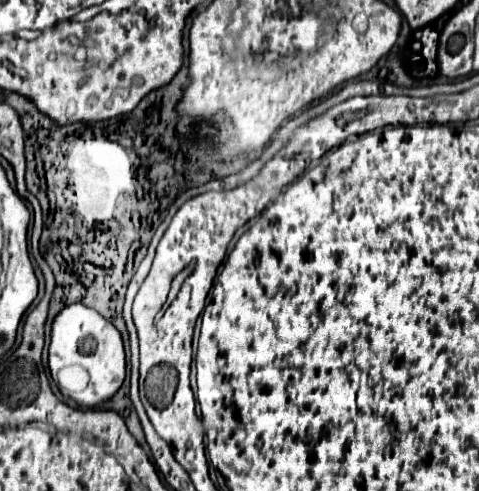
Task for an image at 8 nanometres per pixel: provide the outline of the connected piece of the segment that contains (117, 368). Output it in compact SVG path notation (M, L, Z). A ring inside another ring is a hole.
M74 303L68 305L66 309L62 309L52 325L52 341L50 341L48 368L50 374L56 379L56 373L62 367L68 365L82 365L88 375L90 375L90 383L86 387L86 391L66 391L68 398L76 401L78 405L84 407L98 407L100 403L112 399L118 389L124 383L126 377L126 355L124 355L124 343L122 343L122 335L118 333L118 329L104 319L100 313L96 313L94 309L82 305L82 303Z

